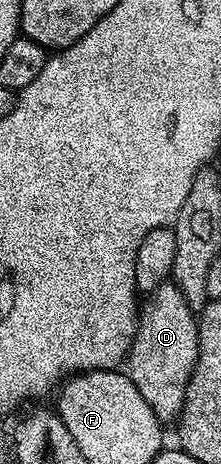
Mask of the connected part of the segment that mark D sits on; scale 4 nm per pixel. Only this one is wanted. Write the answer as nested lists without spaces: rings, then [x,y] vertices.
[[[174,282],[160,284],[147,293],[138,312],[136,333],[126,357],[126,375],[138,386],[138,394],[160,419],[161,425],[179,421],[186,398],[186,386],[198,358],[198,316],[189,307],[182,290]]]

